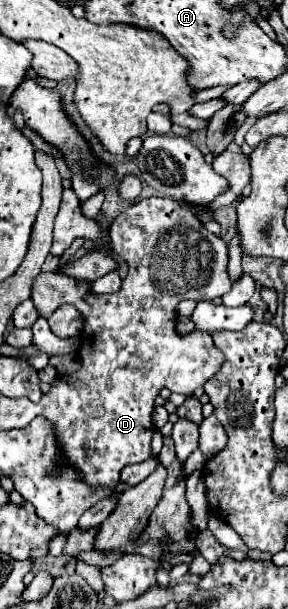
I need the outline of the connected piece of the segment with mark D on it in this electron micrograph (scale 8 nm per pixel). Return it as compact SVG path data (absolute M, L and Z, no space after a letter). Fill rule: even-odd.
M151 197L151 199L141 199L137 201L133 207L125 209L119 217L113 219L111 227L109 227L109 237L111 237L111 245L113 245L113 251L125 259L129 271L127 271L127 277L123 279L123 287L117 295L91 295L91 287L89 285L79 285L73 277L67 277L63 273L39 273L39 277L35 279L31 290L31 300L37 307L37 311L41 317L48 319L57 307L63 305L63 303L71 303L79 309L83 309L83 319L85 319L85 327L83 327L83 335L81 335L81 345L77 349L77 359L81 361L81 369L73 375L63 375L63 377L57 377L53 383L51 383L51 389L49 393L45 393L39 401L39 413L53 421L53 433L55 433L55 439L59 443L59 449L63 453L63 463L67 467L73 467L75 471L79 471L81 479L89 485L89 487L117 487L119 485L119 473L123 467L127 465L133 465L133 463L141 463L145 459L151 457L151 437L155 433L155 427L151 425L151 413L153 413L153 403L155 403L155 397L159 395L159 391L163 388L169 389L172 393L178 393L185 396L193 395L193 391L197 387L201 387L207 379L211 379L211 375L215 375L219 371L219 367L223 367L223 353L215 347L211 335L207 335L203 331L203 341L199 341L199 331L191 331L187 335L179 335L175 331L175 323L173 323L173 315L175 315L175 309L177 305L183 301L183 299L199 299L199 301L211 301L215 297L221 297L225 295L229 289L231 289L231 279L227 275L227 245L219 239L219 235L213 235L213 233L207 233L201 225L201 221L195 217L195 207L191 205L185 205L185 203L177 203L173 199L167 199L167 197ZM163 285L169 285L169 287L177 287L177 293L173 291L159 291L159 287Z

